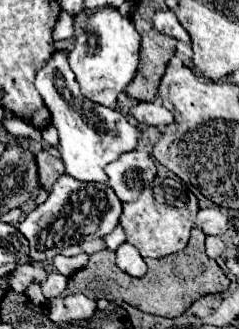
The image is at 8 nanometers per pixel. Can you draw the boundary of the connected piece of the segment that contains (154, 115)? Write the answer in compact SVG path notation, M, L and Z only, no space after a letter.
M149 101L149 103L137 103L131 107L129 111L139 123L145 123L145 125L169 125L173 123L173 113L167 111L159 101Z

